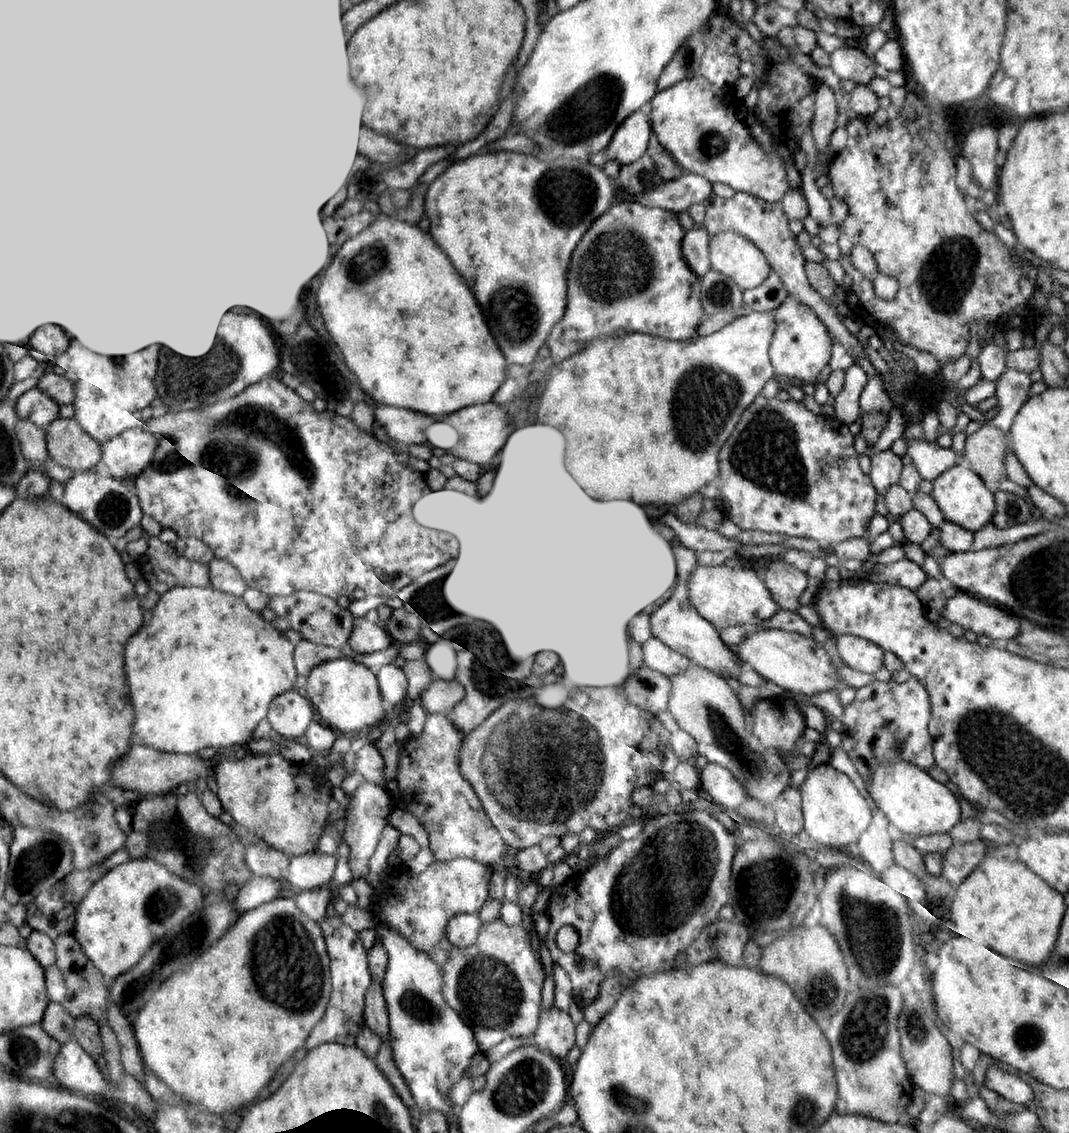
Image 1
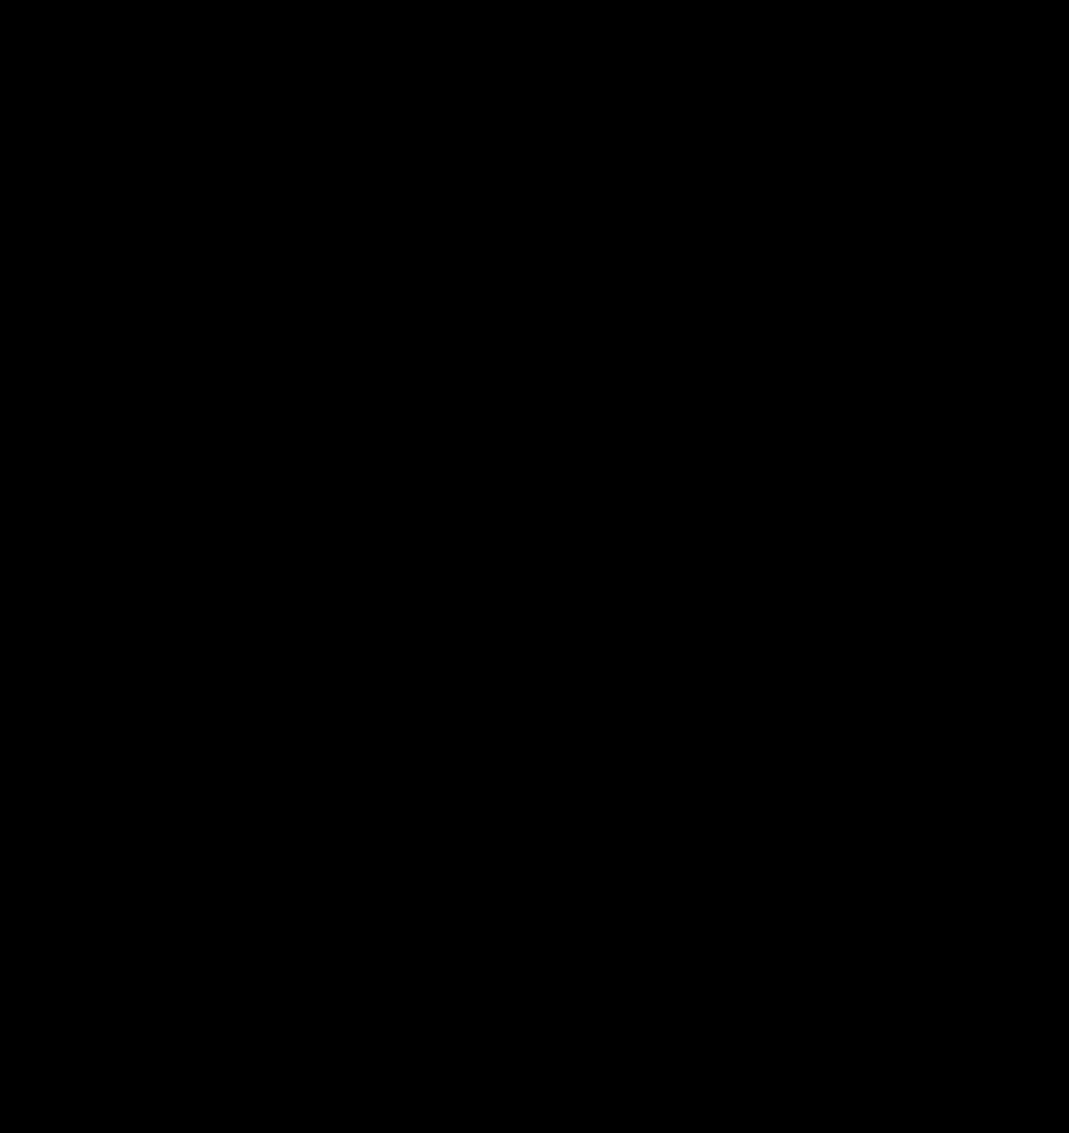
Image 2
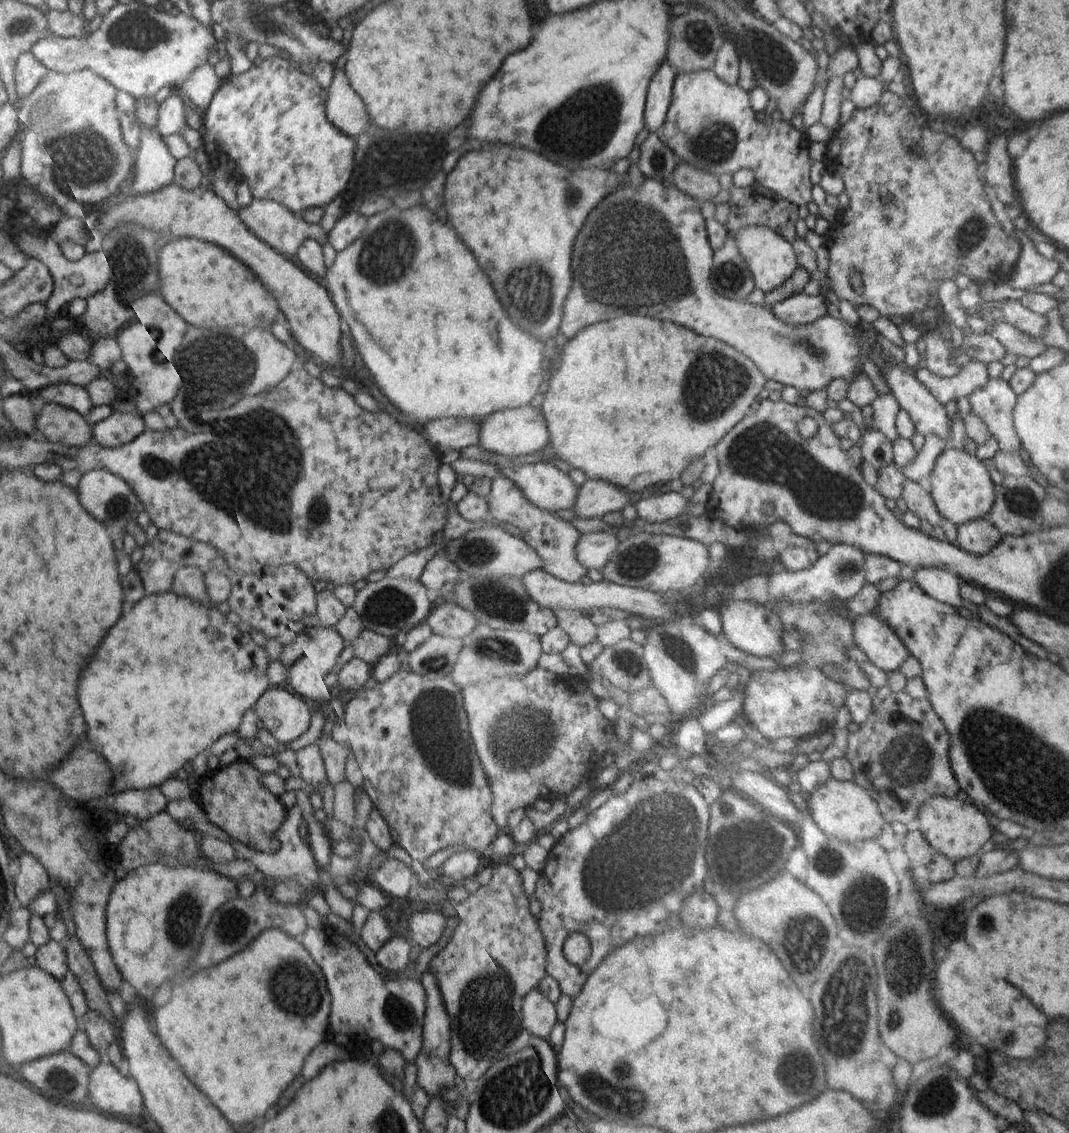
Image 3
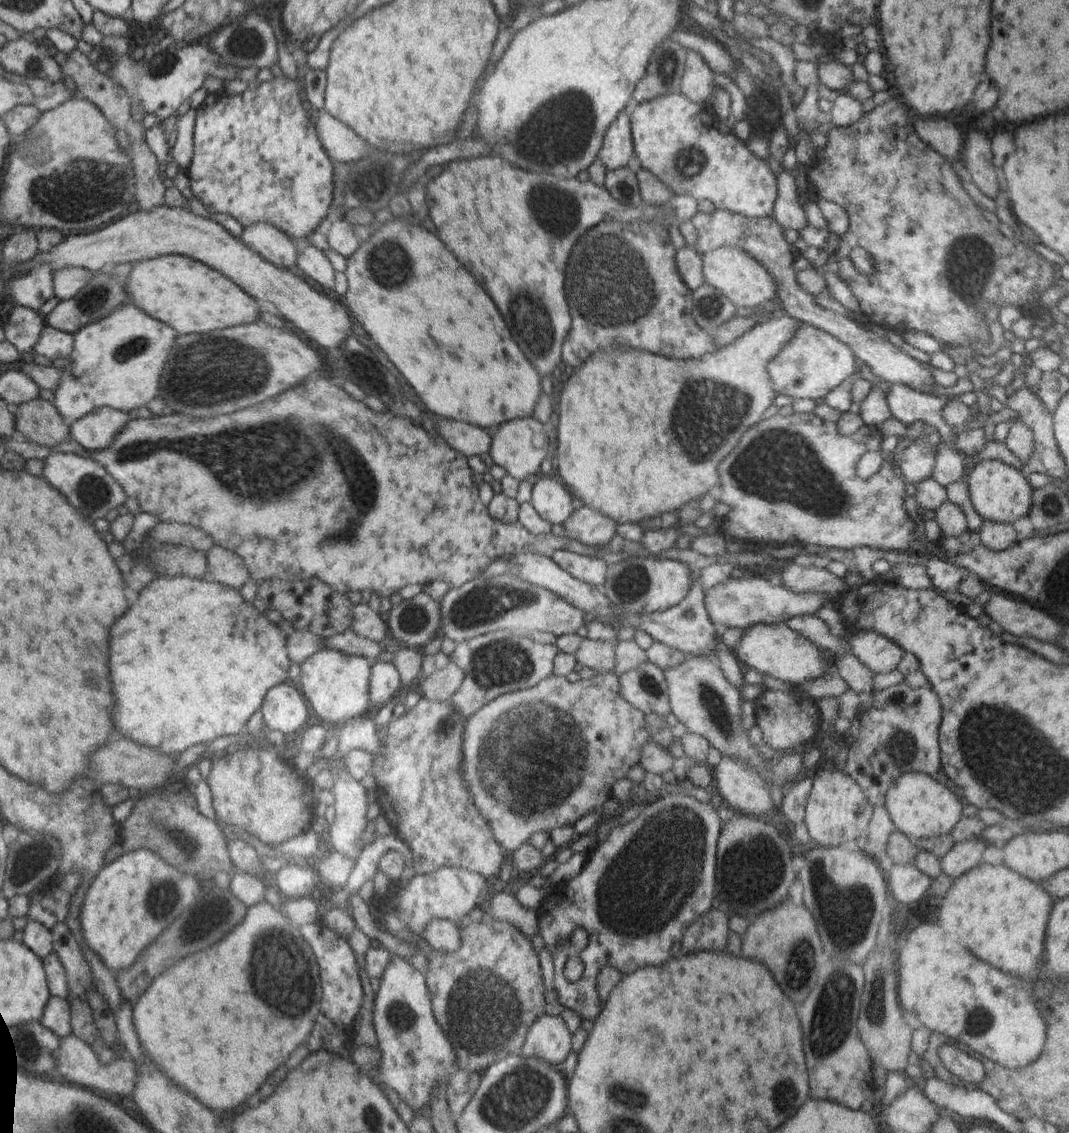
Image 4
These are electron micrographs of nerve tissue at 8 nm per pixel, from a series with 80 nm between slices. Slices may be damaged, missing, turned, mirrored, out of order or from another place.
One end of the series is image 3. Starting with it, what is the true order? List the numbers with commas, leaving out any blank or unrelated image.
3, 4, 1

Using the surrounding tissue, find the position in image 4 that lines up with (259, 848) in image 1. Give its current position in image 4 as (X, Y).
(251, 847)

